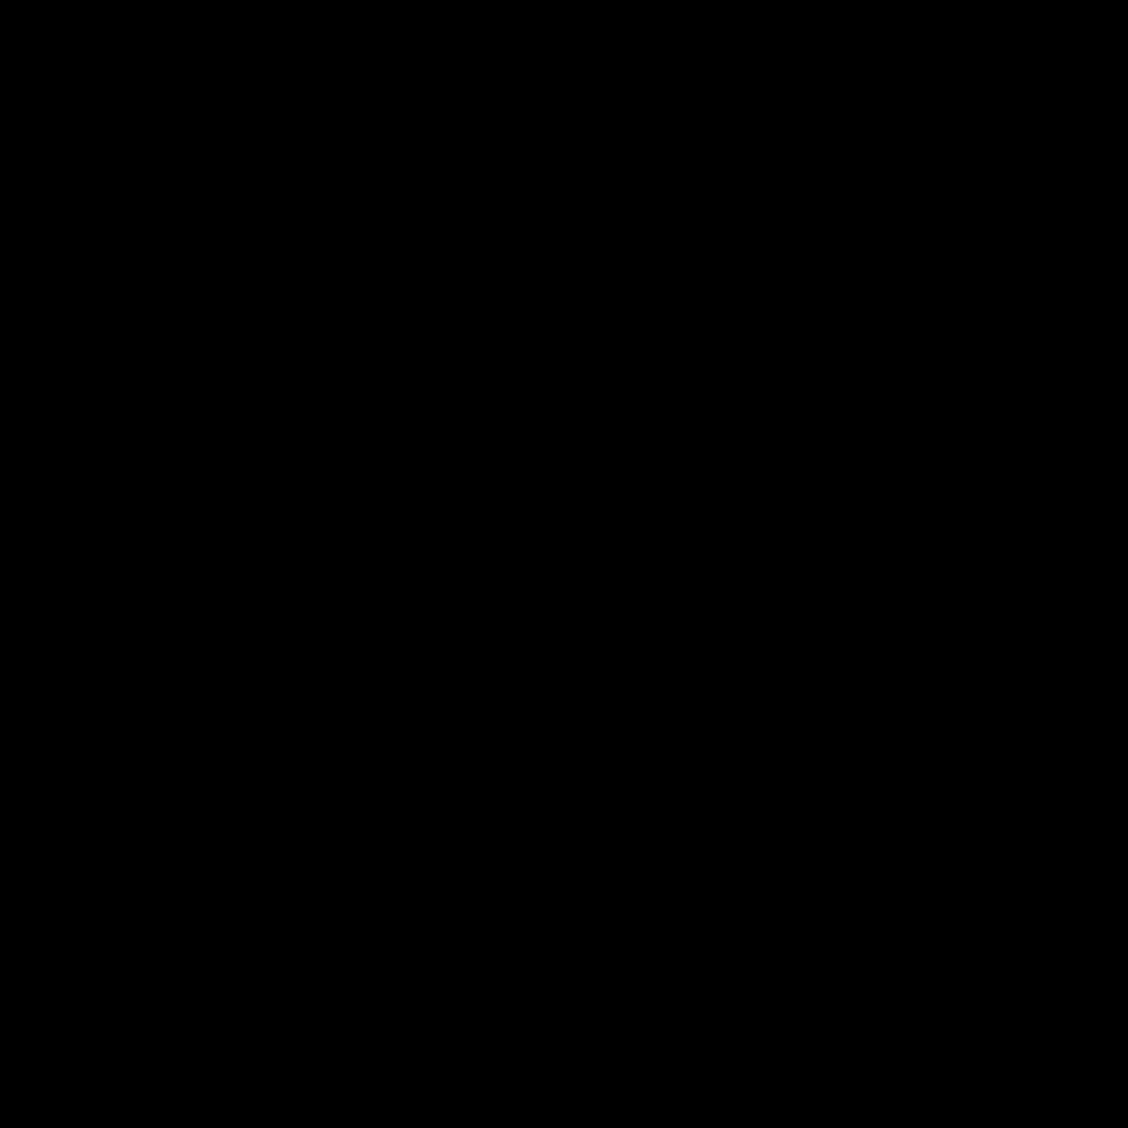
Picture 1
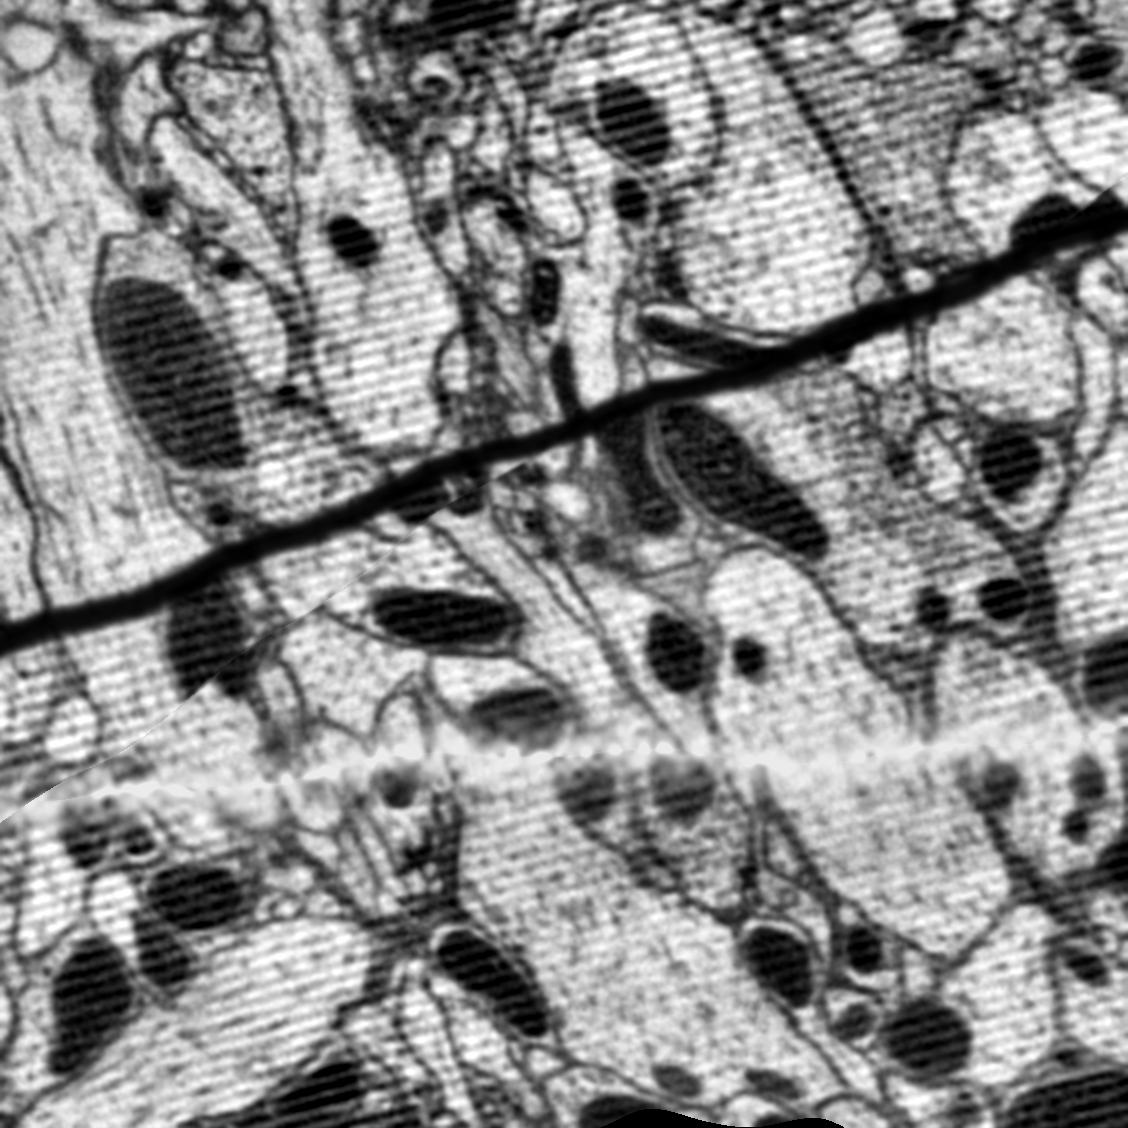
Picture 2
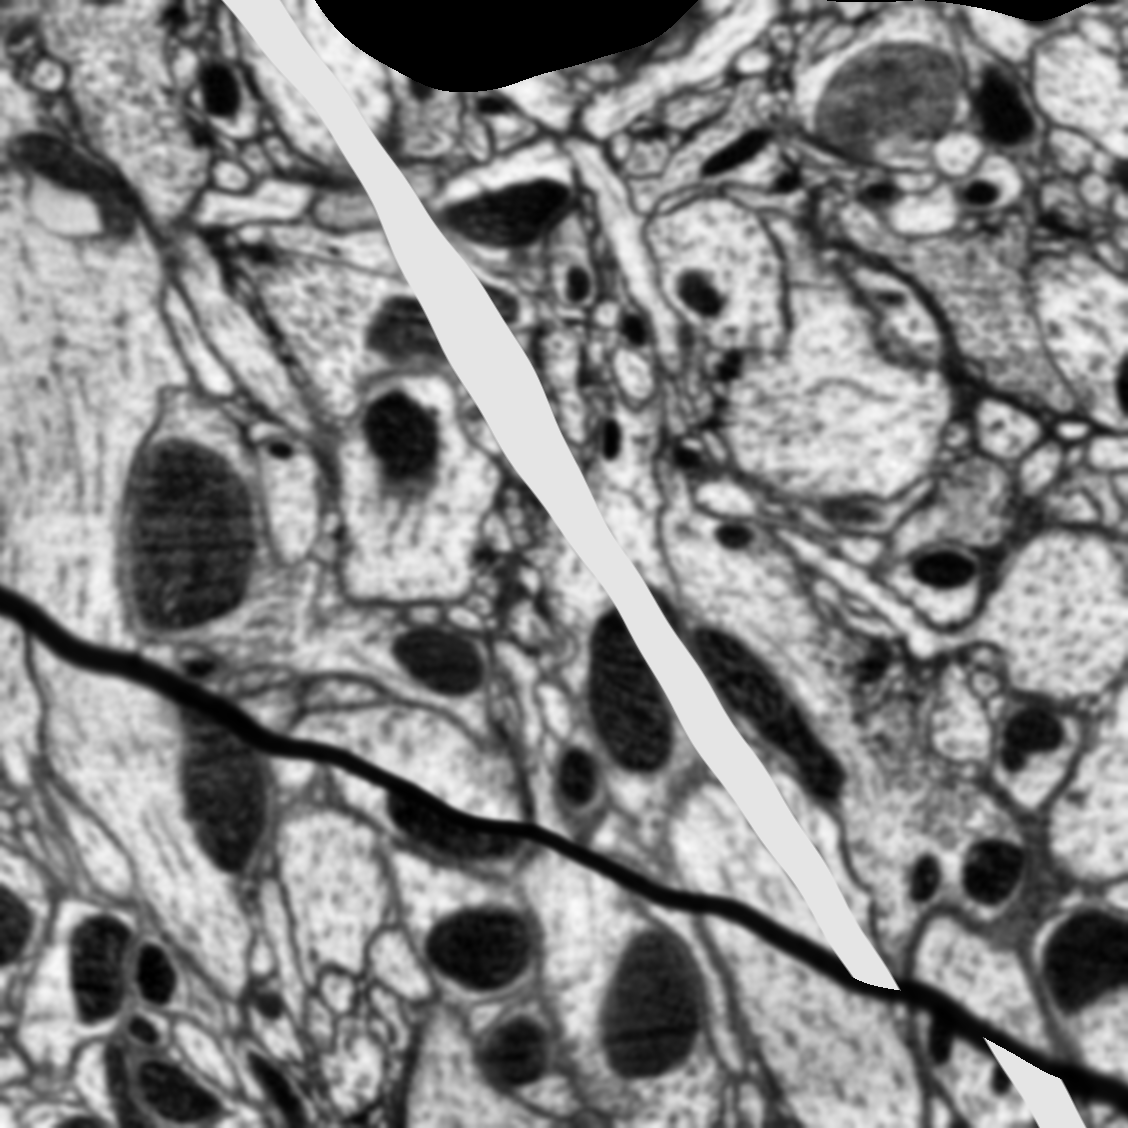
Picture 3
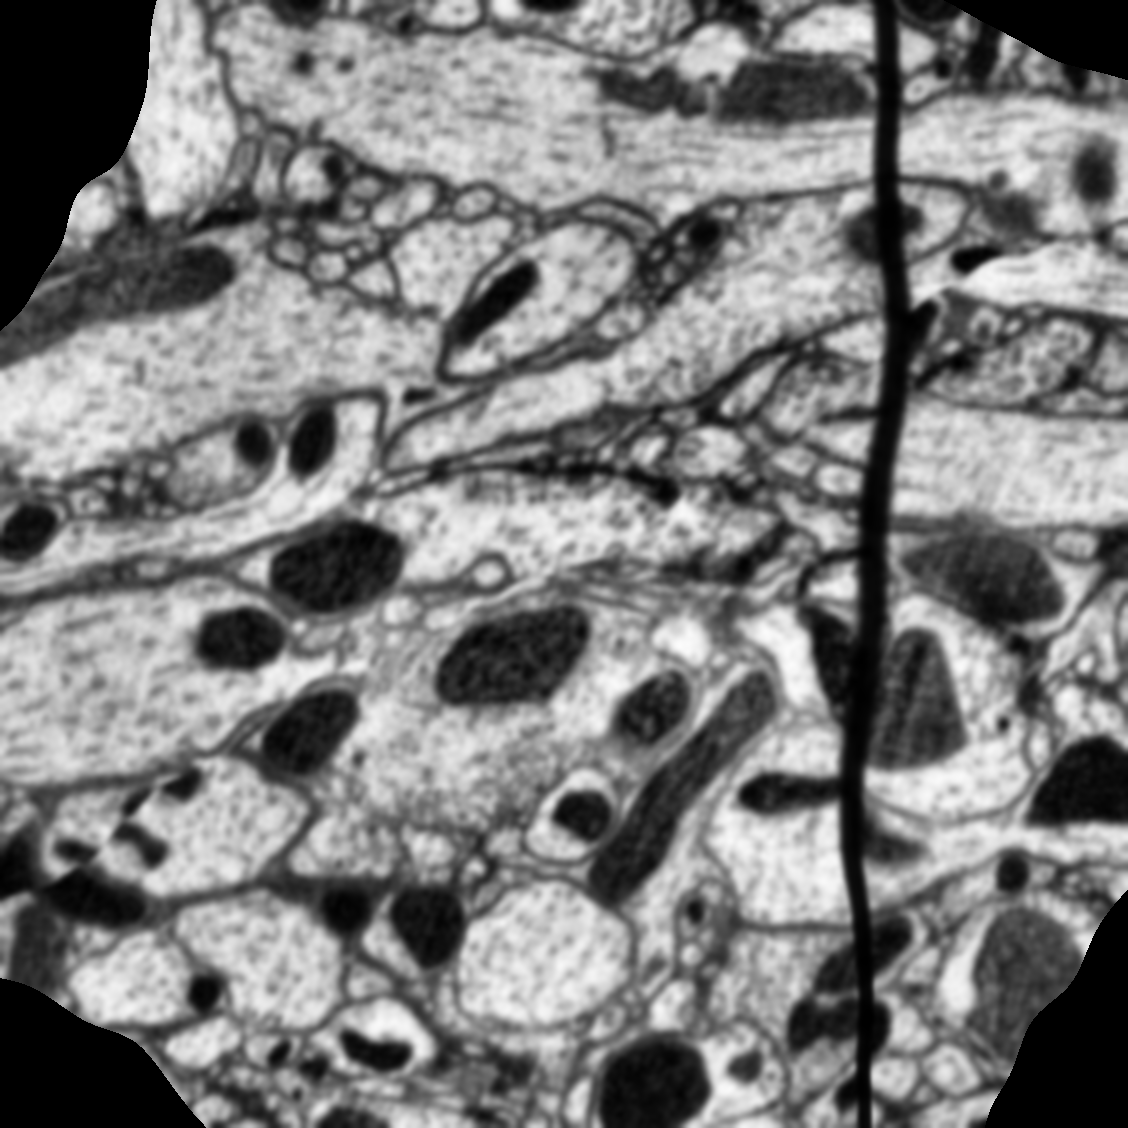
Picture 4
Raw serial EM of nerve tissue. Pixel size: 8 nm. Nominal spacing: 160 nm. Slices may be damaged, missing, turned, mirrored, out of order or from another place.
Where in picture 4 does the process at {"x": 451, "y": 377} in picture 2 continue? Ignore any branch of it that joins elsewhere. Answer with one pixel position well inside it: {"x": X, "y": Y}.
{"x": 834, "y": 480}

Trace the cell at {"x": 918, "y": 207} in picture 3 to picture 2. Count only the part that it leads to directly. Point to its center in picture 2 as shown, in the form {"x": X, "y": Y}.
{"x": 875, "y": 40}

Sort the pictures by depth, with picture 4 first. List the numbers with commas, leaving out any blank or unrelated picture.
4, 2, 3

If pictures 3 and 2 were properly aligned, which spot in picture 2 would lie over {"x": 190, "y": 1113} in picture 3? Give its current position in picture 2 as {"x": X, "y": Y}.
{"x": 213, "y": 920}

